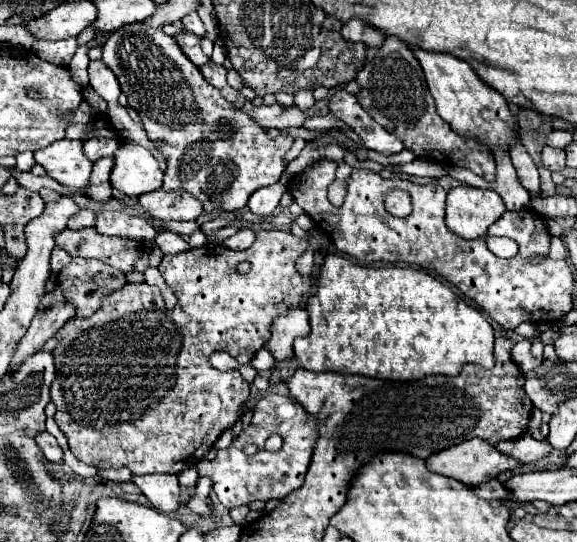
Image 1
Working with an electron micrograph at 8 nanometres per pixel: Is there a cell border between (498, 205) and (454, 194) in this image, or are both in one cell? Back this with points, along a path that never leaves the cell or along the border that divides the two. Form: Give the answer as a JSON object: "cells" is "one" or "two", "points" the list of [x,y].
{"cells":"one","points":[[478,211]]}

